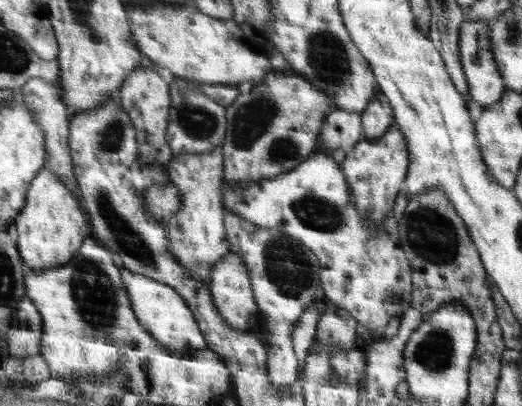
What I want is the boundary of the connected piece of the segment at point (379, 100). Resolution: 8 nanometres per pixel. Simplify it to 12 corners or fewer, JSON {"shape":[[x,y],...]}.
{"shape":[[377,92],[361,113],[364,138],[381,138],[394,108]]}

